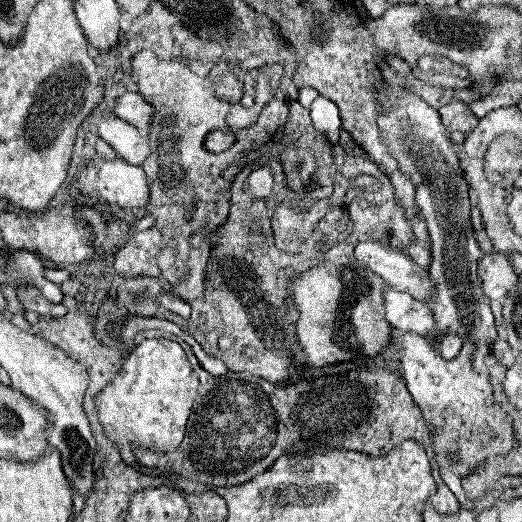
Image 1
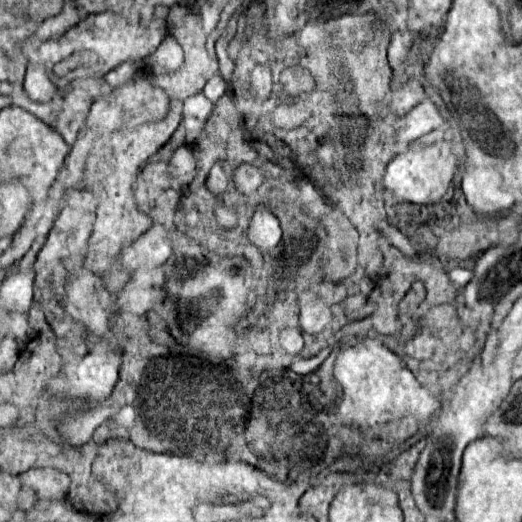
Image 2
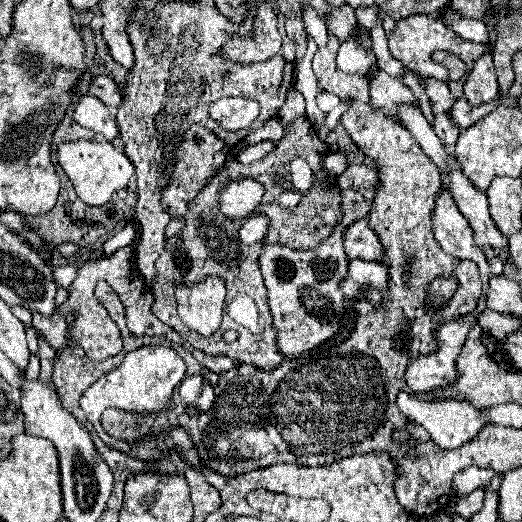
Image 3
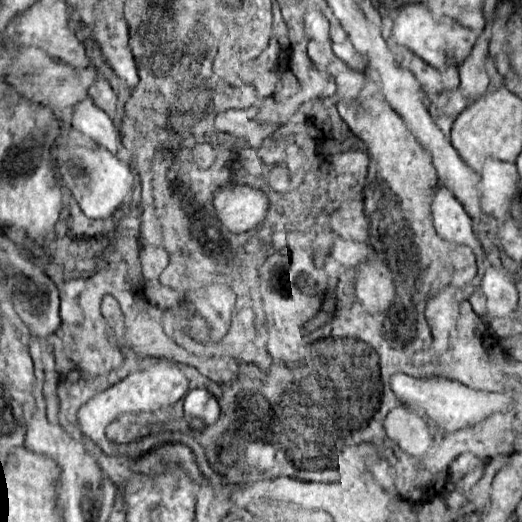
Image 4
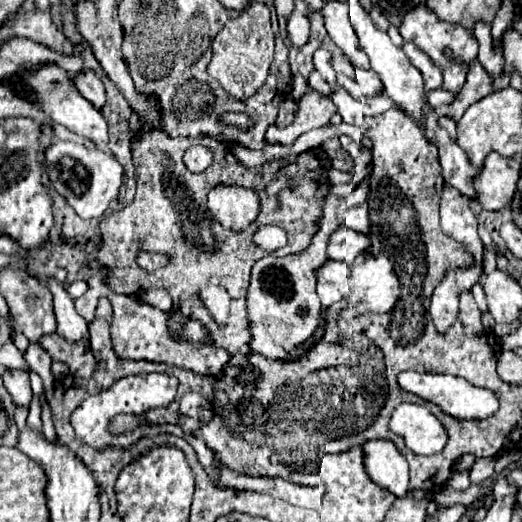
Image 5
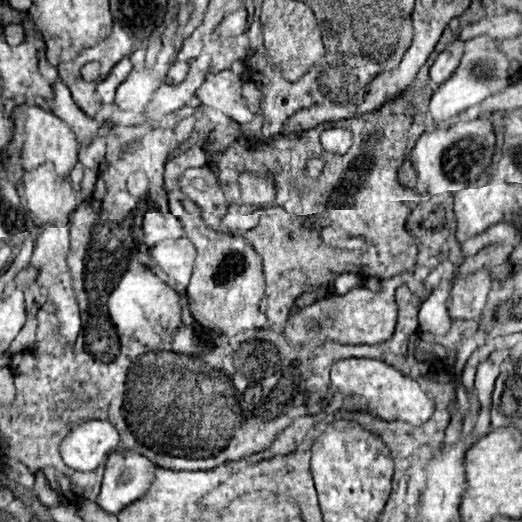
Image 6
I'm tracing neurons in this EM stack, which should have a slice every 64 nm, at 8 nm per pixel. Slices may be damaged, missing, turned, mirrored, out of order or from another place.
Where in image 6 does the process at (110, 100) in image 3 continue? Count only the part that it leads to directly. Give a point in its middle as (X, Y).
(443, 66)

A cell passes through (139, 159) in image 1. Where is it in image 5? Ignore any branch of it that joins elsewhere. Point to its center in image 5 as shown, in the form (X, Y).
(67, 108)

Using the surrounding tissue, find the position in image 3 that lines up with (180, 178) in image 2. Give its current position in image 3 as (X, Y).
(341, 178)

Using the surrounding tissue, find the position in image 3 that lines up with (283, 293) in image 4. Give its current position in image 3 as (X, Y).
(279, 279)

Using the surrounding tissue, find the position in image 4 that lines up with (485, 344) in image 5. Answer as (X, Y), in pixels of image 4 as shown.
(479, 346)

